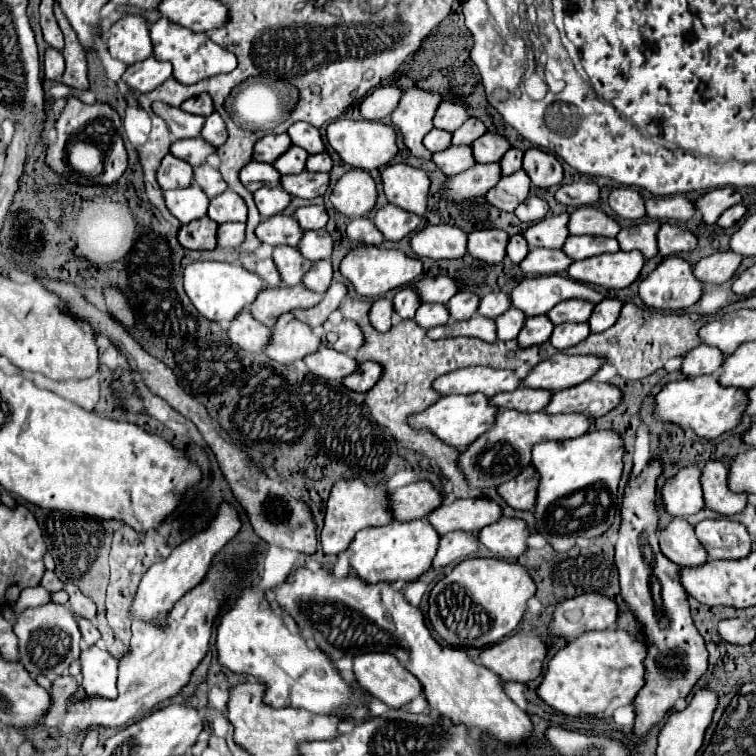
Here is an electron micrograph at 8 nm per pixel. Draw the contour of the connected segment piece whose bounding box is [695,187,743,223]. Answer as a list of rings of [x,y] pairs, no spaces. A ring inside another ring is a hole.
[[[723,187],[723,189],[715,189],[715,191],[705,193],[695,205],[697,205],[697,209],[703,213],[705,223],[715,223],[717,217],[719,217],[725,209],[729,209],[729,207],[741,203],[741,201],[743,201],[743,195],[741,195],[737,189],[733,189],[733,187]]]

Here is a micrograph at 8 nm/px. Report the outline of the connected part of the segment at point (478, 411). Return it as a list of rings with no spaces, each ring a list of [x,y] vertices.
[[[473,393],[473,395],[449,395],[449,397],[441,397],[435,405],[431,405],[429,409],[425,409],[423,413],[411,417],[409,423],[415,429],[429,429],[439,439],[443,439],[445,443],[449,443],[453,447],[465,449],[481,433],[487,433],[489,429],[493,429],[497,413],[499,413],[497,405],[489,405],[489,397],[485,397],[481,393]]]

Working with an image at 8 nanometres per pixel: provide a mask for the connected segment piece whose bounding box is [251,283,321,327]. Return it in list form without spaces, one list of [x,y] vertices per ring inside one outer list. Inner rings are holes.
[[[301,283],[293,287],[283,285],[275,289],[263,289],[251,305],[251,315],[263,325],[273,327],[281,313],[289,313],[293,309],[307,309],[317,305],[319,301],[321,295],[305,289]]]

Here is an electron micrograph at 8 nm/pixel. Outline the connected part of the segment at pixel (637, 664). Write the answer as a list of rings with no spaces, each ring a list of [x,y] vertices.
[[[623,629],[589,631],[553,655],[537,693],[565,715],[609,719],[617,707],[631,703],[645,685],[645,657],[647,643]]]

